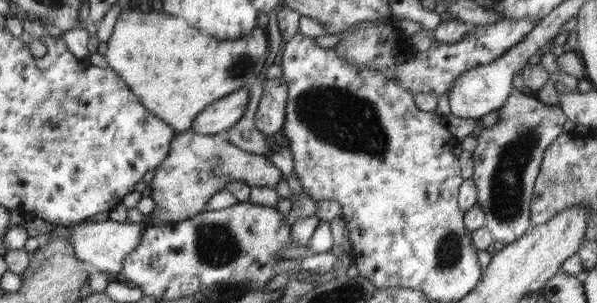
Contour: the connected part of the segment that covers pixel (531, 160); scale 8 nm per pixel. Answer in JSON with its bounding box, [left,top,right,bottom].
[472,104,567,245]

